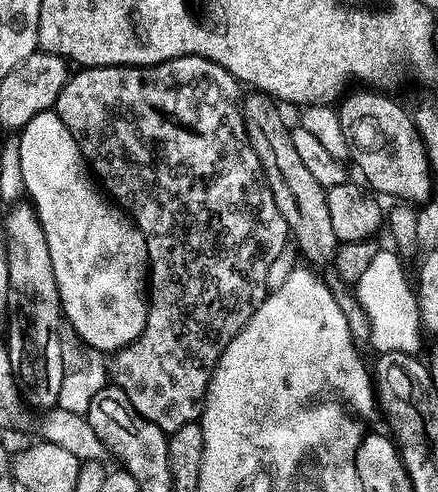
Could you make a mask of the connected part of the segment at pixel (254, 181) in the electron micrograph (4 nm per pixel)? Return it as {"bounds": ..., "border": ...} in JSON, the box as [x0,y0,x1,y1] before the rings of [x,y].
{"bounds":[53,57,292,434],"border":[[[177,57],[159,65],[147,65],[145,67],[141,65],[100,65],[79,68],[66,82],[66,86],[60,91],[58,102],[53,107],[58,112],[58,117],[64,123],[64,127],[68,127],[68,131],[72,131],[83,158],[88,162],[89,168],[90,165],[94,168],[95,175],[100,179],[99,182],[102,185],[107,185],[113,193],[122,193],[126,200],[126,206],[134,209],[134,222],[138,224],[138,232],[146,238],[146,244],[148,245],[147,258],[150,262],[148,272],[148,300],[150,303],[148,319],[144,331],[139,334],[138,338],[113,354],[110,361],[110,375],[113,382],[125,391],[139,413],[168,434],[174,433],[180,427],[201,418],[205,408],[206,391],[210,385],[211,375],[217,368],[217,363],[228,344],[247,325],[244,321],[180,320],[182,273],[186,273],[186,265],[192,266],[191,272],[194,273],[194,277],[198,277],[198,269],[202,269],[202,277],[206,277],[206,273],[210,273],[210,269],[206,269],[206,265],[214,265],[214,253],[218,253],[218,249],[222,249],[222,245],[226,245],[226,237],[230,237],[230,241],[238,241],[238,237],[246,237],[246,233],[258,233],[258,253],[262,253],[262,257],[258,257],[258,265],[266,265],[266,253],[274,253],[275,259],[278,259],[278,256],[282,253],[282,250],[278,249],[278,245],[288,245],[290,241],[288,235],[291,234],[292,230],[284,216],[281,215],[279,208],[276,207],[273,193],[266,183],[261,161],[250,142],[243,110],[239,105],[240,95],[238,97],[238,89],[240,90],[239,81],[230,74],[230,70],[220,67],[220,63],[216,63],[207,57]]]}

